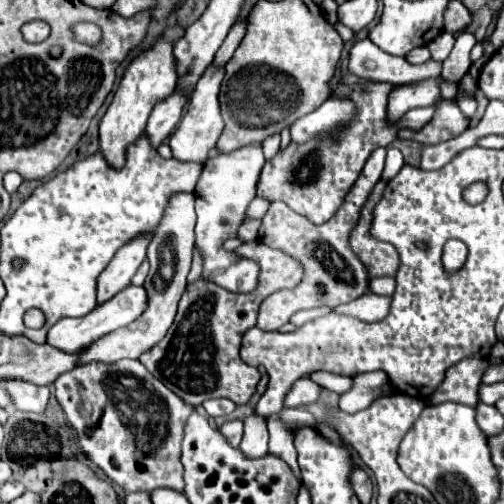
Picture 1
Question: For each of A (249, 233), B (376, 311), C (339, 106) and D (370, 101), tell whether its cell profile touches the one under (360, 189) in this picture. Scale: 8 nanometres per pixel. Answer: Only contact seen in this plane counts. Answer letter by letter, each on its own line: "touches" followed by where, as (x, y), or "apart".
A: touches (257, 229)
B: touches (350, 300)
C: apart
D: touches (342, 200)

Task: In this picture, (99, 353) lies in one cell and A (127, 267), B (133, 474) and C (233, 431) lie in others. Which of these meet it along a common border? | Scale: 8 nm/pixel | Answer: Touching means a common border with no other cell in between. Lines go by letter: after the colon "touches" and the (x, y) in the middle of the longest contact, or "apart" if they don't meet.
A: touches (148, 245)
B: touches (108, 364)
C: apart

